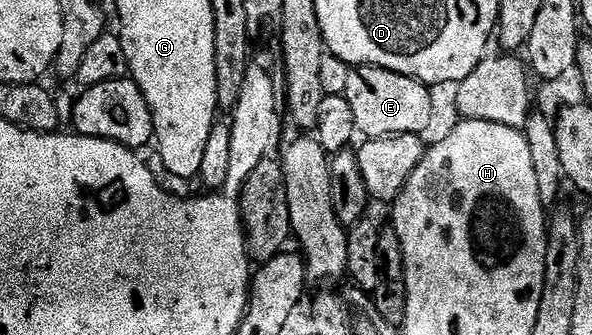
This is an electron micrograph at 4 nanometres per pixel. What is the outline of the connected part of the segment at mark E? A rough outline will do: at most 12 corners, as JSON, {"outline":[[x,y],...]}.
{"outline":[[354,65],[344,97],[362,138],[424,134],[430,86]]}

